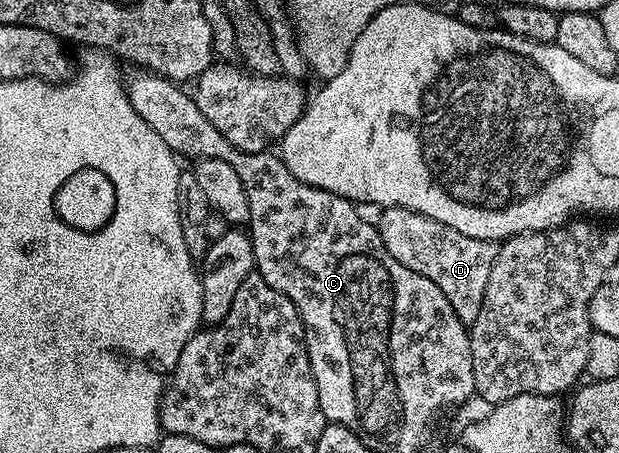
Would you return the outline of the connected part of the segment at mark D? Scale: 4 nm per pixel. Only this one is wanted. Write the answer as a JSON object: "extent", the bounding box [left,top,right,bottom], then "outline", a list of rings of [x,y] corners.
{"extent":[379,208,499,325],"outline":[[[385,208],[379,212],[379,237],[383,240],[383,248],[401,262],[401,266],[409,266],[417,274],[429,278],[429,282],[437,282],[441,294],[449,298],[457,318],[461,322],[470,325],[481,314],[481,306],[485,298],[485,286],[489,282],[489,270],[493,270],[493,262],[499,253],[499,244],[493,240],[474,240],[461,230],[453,230],[453,226],[445,226],[445,222],[437,222],[425,214],[417,214],[408,208]]]}

